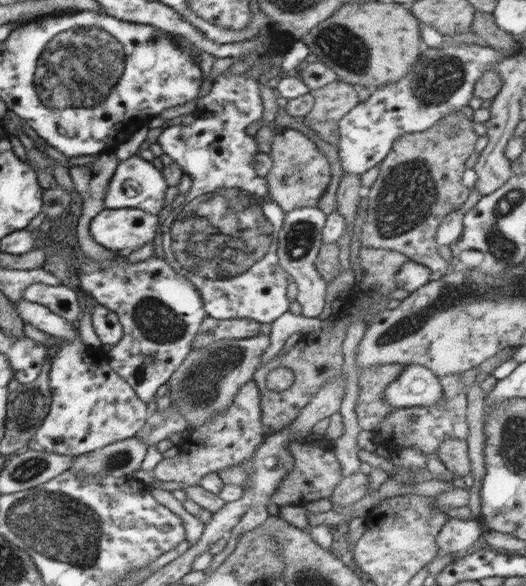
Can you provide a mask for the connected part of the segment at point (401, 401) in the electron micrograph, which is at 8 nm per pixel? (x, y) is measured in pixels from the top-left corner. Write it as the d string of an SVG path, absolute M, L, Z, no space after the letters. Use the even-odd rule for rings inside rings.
M407 364L405 370L386 386L384 400L397 409L436 406L444 400L438 376L419 364Z

